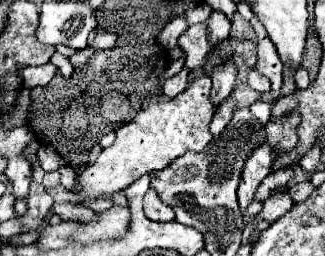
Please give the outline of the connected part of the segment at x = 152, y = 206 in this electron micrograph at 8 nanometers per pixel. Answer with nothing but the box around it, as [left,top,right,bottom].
[144,190,174,222]

